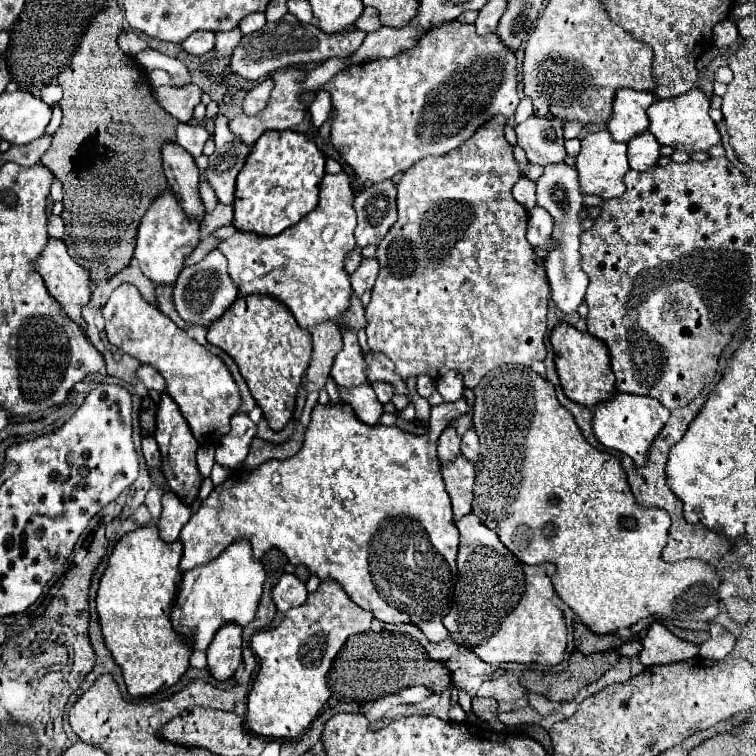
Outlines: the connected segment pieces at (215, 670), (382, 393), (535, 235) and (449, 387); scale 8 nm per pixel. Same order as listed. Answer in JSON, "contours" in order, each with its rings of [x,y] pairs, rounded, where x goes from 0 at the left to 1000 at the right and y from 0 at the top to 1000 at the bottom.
{"contours":[[[[303,824],[284,837],[274,858],[274,885],[287,901],[298,901],[308,896],[316,880],[319,880],[319,829]]],[[[491,507],[491,512],[493,512],[493,517],[496,517],[496,522],[499,522],[499,528],[504,533],[515,533],[517,530],[520,512],[515,507]]],[[[708,274],[700,279],[700,298],[697,298],[697,319],[702,321],[710,340],[724,340],[724,324],[731,306],[731,290],[718,274]]],[[[594,491],[586,501],[578,504],[578,517],[589,530],[604,530],[612,525],[612,499],[604,491]]]]}

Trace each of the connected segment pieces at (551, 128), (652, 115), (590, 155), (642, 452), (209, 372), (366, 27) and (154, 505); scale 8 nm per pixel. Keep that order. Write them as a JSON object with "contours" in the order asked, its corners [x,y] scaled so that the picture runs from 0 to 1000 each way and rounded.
{"contours":[[[[700,155],[694,163],[681,168],[684,189],[694,200],[700,216],[708,218],[734,218],[747,216],[747,194],[745,194],[745,165],[731,157],[710,157]]],[[[917,115],[914,120],[898,128],[872,131],[856,144],[856,152],[858,152],[858,173],[874,192],[885,192],[906,202],[919,202],[919,200],[938,200],[943,192],[954,189],[951,171],[946,160],[938,155],[938,131],[925,115]]],[[[806,173],[779,176],[769,187],[769,202],[763,205],[763,226],[769,250],[774,258],[792,258],[795,263],[813,263],[827,255],[824,231],[832,226],[829,216],[829,192],[816,189]]],[[[816,520],[811,528],[798,530],[784,541],[784,573],[795,589],[832,602],[840,618],[851,618],[856,610],[858,591],[877,567],[877,562],[882,560],[885,549],[888,544],[877,541],[869,528]]],[[[171,374],[157,377],[147,388],[134,414],[139,419],[139,440],[144,454],[163,467],[184,475],[187,480],[208,488],[218,501],[218,520],[234,533],[261,586],[287,589],[290,581],[300,575],[303,557],[319,536],[316,512],[311,509],[300,483],[258,448],[247,446],[239,433],[234,433],[205,403],[194,401],[184,390],[181,380]]],[[[483,9],[480,20],[472,25],[470,36],[472,36],[472,38],[478,38],[478,41],[483,41],[483,44],[491,44],[491,41],[501,38],[501,36],[504,36],[501,15],[496,15],[496,9]]],[[[204,642],[192,657],[192,668],[197,676],[200,676],[200,681],[202,681],[202,687],[208,687],[210,684],[210,679],[213,679],[214,668],[213,660],[216,656],[216,649],[210,647],[208,642]]]]}

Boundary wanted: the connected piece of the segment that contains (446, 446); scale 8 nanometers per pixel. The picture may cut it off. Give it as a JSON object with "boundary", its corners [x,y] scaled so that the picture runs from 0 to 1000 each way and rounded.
{"boundary":[[[591,565],[581,578],[581,612],[591,615],[599,612],[599,607],[607,602],[610,578],[602,573],[599,565]]]}

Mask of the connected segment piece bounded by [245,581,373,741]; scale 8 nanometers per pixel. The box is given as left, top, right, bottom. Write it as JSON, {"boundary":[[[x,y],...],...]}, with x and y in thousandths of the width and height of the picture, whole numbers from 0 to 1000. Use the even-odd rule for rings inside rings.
{"boundary":[[[427,769],[422,774],[422,779],[417,784],[411,784],[401,800],[385,803],[377,811],[369,829],[337,837],[332,843],[332,858],[343,869],[345,885],[343,885],[343,893],[335,901],[335,909],[327,919],[324,959],[335,970],[340,970],[345,975],[353,975],[353,978],[372,978],[372,980],[396,978],[409,964],[414,951],[427,940],[427,933],[438,922],[438,914],[433,909],[433,890],[438,885],[438,877],[440,877],[443,866],[448,864],[448,858],[459,848],[459,843],[488,835],[491,819],[493,819],[493,813],[480,808],[475,800],[470,800],[459,790],[454,776],[448,776],[448,771]]]}

